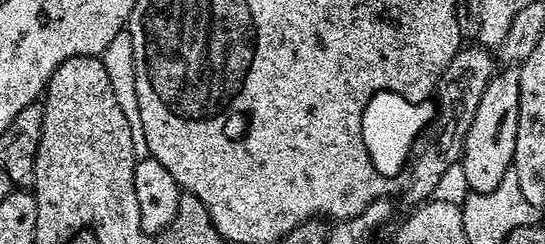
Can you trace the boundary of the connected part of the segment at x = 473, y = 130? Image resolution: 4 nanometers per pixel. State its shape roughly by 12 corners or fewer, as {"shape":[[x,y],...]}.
{"shape":[[518,69],[491,77],[464,139],[471,193],[512,168],[520,111]]}

